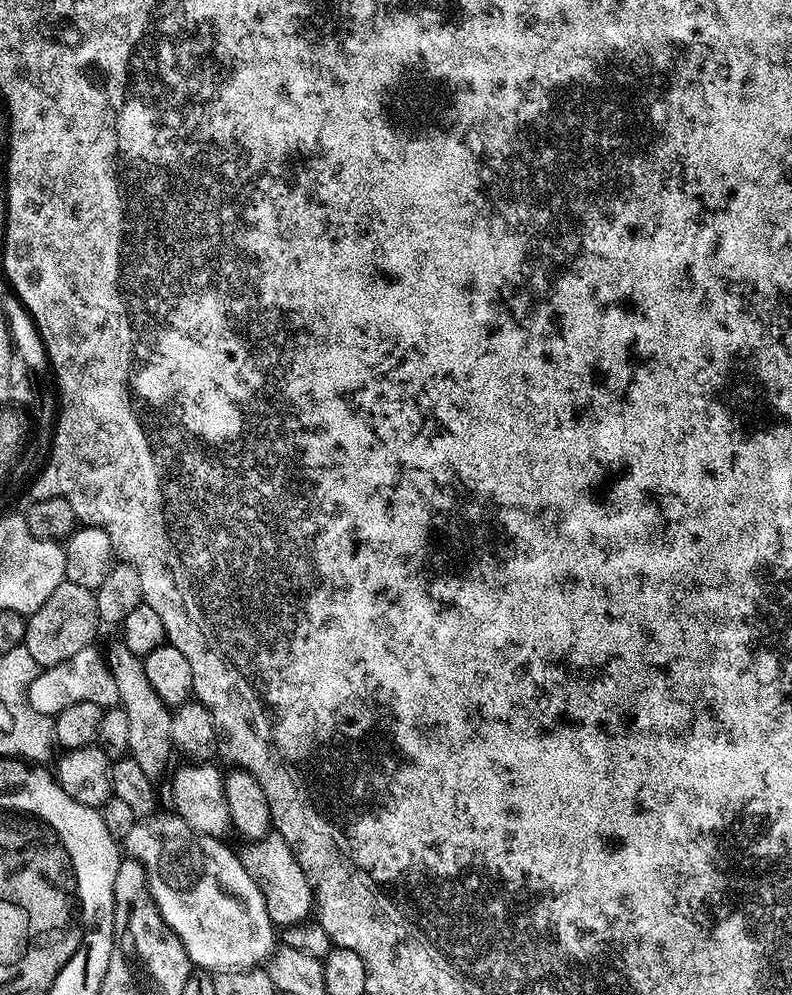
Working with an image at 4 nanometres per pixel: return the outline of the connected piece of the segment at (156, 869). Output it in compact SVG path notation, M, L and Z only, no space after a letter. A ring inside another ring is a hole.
M157 814L139 821L122 841L123 851L146 870L148 889L166 926L178 934L193 965L212 974L263 965L274 951L274 925L270 914L266 914L266 902L260 887L254 878L250 878L250 874L246 874L239 855L235 851L231 852L224 842L215 836L194 831L182 817L175 814Z

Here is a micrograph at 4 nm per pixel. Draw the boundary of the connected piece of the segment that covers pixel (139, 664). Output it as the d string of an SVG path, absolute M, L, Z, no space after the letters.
M116 642L106 648L106 659L108 668L114 674L114 682L118 682L120 704L126 710L126 719L130 722L128 756L134 762L138 762L146 778L153 782L159 781L159 776L164 771L165 773L169 771L168 763L171 762L172 756L174 757L170 738L173 709L154 694L154 688L146 679L143 659L134 655L123 642Z

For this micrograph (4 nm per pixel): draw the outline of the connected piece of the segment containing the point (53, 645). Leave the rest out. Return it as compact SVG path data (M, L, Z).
M64 579L58 590L54 590L54 594L42 602L40 609L27 617L22 647L30 650L30 658L34 658L37 669L43 670L58 666L58 662L66 662L66 658L74 658L78 650L93 647L96 628L95 591L86 586L74 586L74 582Z

